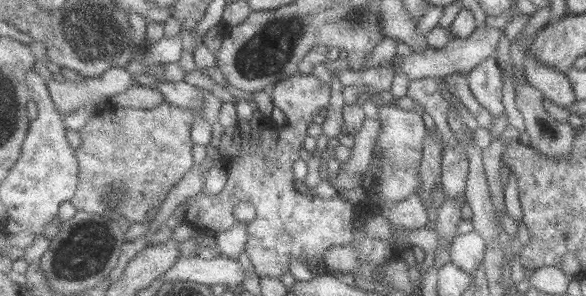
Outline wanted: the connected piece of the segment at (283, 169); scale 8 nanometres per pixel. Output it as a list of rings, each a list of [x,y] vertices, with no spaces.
[[[299,73],[281,80],[271,90],[273,104],[287,117],[286,125],[241,135],[241,152],[235,160],[230,160],[225,189],[213,196],[200,192],[195,197],[189,197],[182,204],[182,209],[185,211],[185,223],[194,229],[218,233],[240,222],[234,216],[234,207],[238,203],[252,203],[256,207],[257,217],[245,223],[248,227],[245,252],[261,277],[279,279],[285,273],[290,273],[291,262],[306,264],[315,258],[324,260],[327,251],[336,246],[351,249],[355,241],[354,223],[360,216],[360,209],[345,196],[320,199],[295,189],[293,163],[301,160],[301,152],[305,147],[303,143],[308,136],[307,125],[330,105],[330,82],[320,81],[314,74]]]

